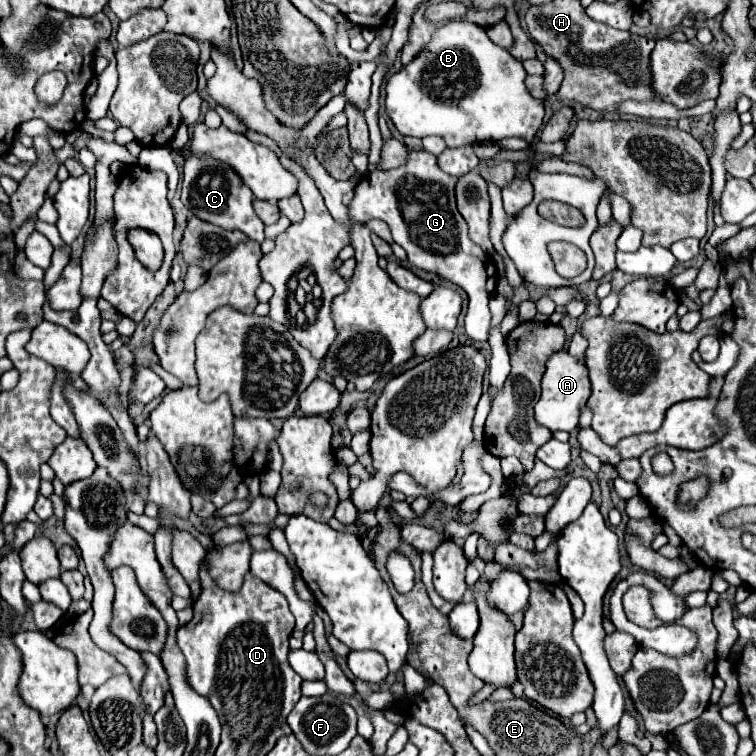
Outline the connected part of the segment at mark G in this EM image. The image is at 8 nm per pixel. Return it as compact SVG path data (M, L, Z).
M410 150L404 166L386 172L372 170L358 182L348 216L362 224L372 218L384 220L392 230L394 242L406 250L412 266L460 286L468 294L466 334L472 340L486 342L492 318L488 300L494 294L498 274L492 258L470 240L468 226L456 210L456 182L454 176L440 170L434 154L426 150Z

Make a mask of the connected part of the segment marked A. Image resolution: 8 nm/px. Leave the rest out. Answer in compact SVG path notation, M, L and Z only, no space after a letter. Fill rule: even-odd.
M566 350L556 352L550 356L546 364L546 372L542 378L542 396L534 406L534 418L540 426L546 426L552 432L554 430L572 432L578 426L580 406L586 404L588 398L590 398L590 378L586 364L580 364Z

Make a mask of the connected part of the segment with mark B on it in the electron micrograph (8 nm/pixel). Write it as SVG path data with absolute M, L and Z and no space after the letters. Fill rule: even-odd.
M452 20L446 26L440 26L434 34L432 40L416 54L416 60L412 60L410 64L402 66L398 72L388 76L388 84L386 84L386 114L390 116L390 120L394 122L394 126L398 128L398 132L402 136L416 136L416 138L426 138L426 136L442 136L448 144L448 148L456 148L456 146L464 146L464 144L476 144L476 142L500 142L502 138L510 138L510 136L518 136L524 138L526 142L532 142L538 128L542 126L542 118L544 118L544 102L532 98L532 94L526 90L524 86L524 78L526 78L526 70L522 68L522 62L516 60L514 56L510 56L508 50L496 46L488 36L486 30L480 28L478 24L472 24L468 20Z

